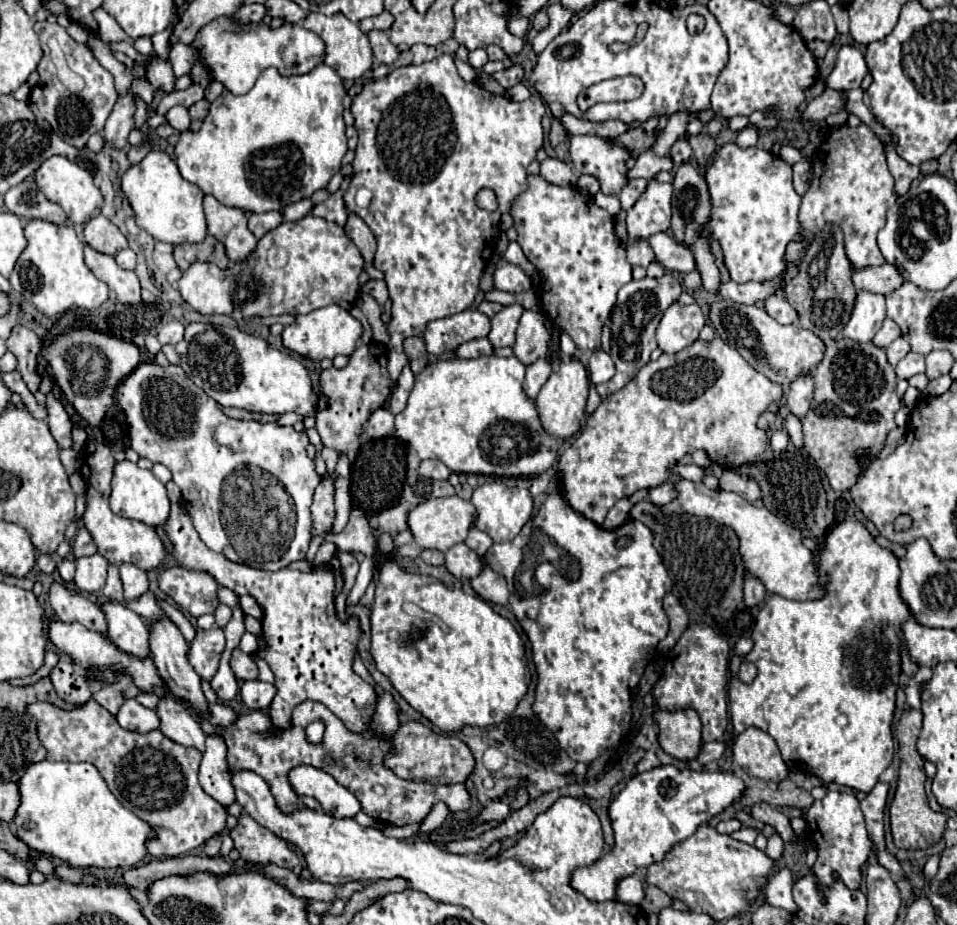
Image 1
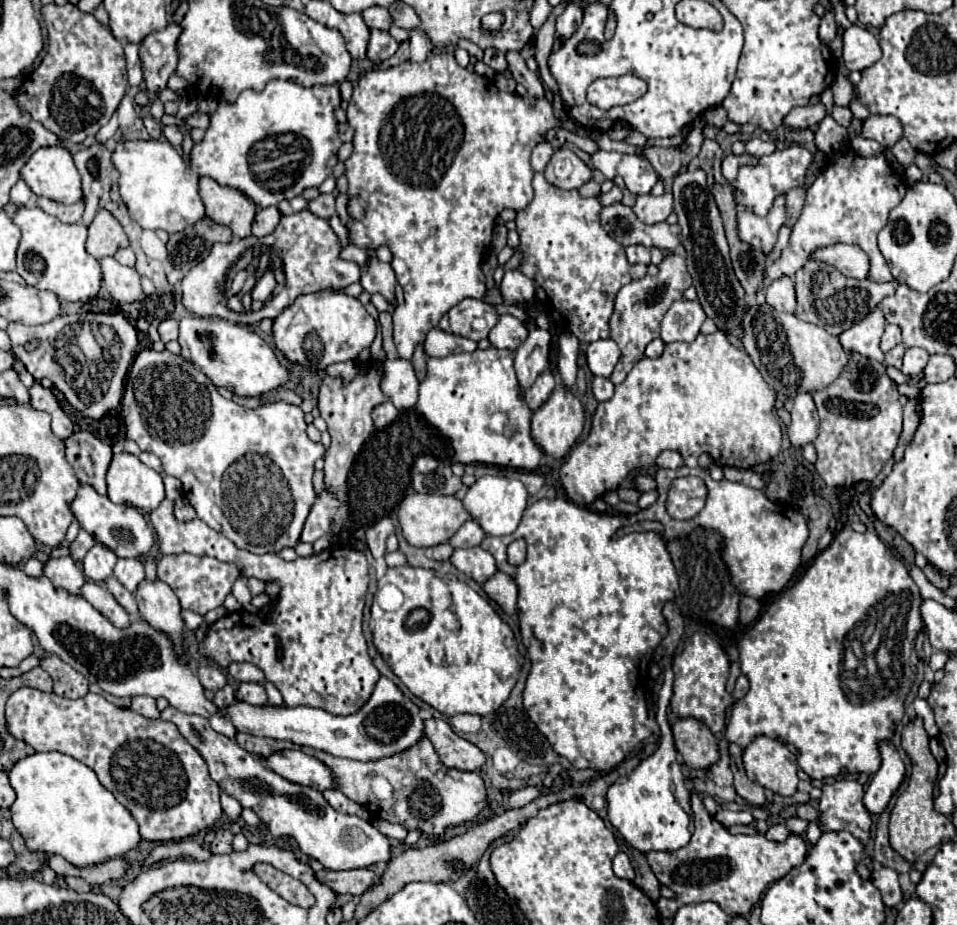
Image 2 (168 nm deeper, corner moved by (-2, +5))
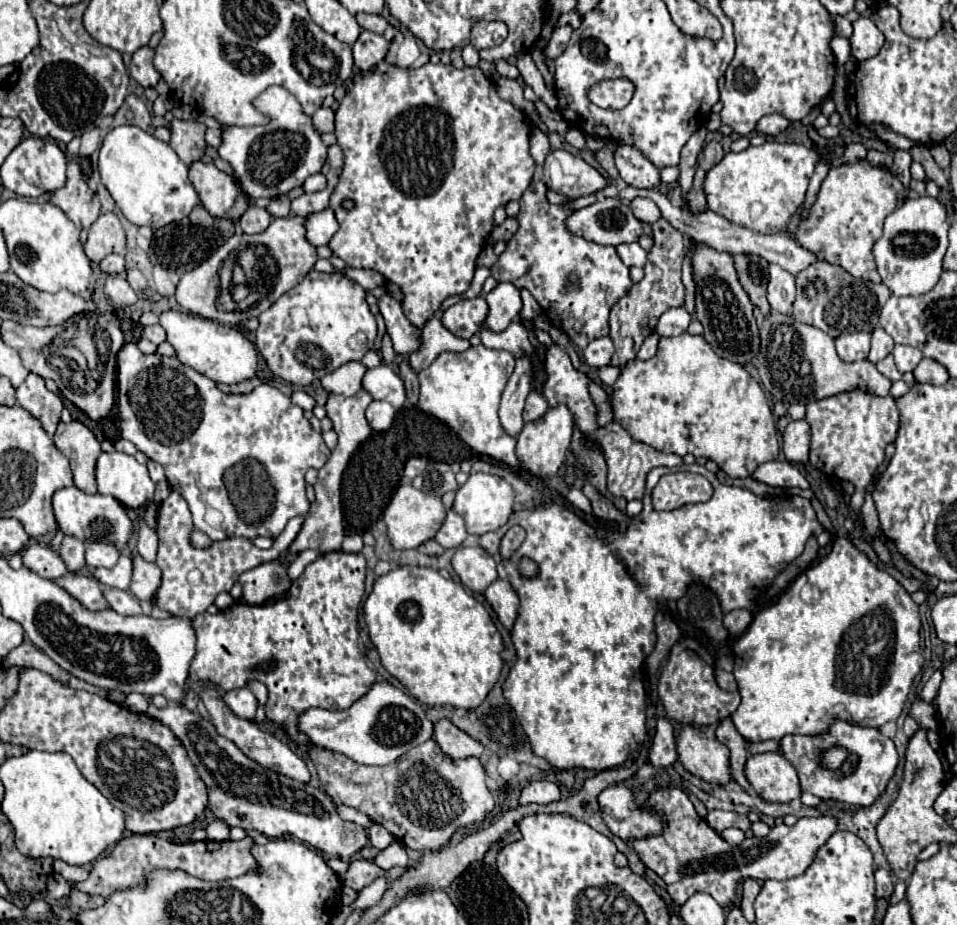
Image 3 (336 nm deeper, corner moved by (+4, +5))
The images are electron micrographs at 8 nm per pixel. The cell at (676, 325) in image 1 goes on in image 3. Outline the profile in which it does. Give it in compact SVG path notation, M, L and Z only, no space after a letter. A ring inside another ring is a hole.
M671 308L661 314L655 332L659 336L681 336L687 332L693 316L685 308Z

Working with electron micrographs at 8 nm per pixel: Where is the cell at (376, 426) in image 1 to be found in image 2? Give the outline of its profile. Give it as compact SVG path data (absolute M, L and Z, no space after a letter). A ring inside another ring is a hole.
M383 402L373 410L373 424L375 424L375 428L381 430L381 428L389 426L395 420L395 416L397 416L397 408L391 402Z

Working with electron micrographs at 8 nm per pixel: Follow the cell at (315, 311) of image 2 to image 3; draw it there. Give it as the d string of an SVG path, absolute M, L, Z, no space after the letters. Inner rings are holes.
M311 270L311 274L307 274L307 278L299 286L285 292L269 310L259 314L259 328L255 334L255 344L271 372L289 384L307 386L337 370L345 362L361 360L363 354L373 346L373 340L377 336L377 324L365 302L365 290L357 282L345 278L343 274L323 274Z

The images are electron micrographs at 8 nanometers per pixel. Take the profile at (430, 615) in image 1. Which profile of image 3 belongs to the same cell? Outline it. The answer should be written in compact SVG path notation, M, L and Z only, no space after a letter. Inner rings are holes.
M399 566L389 574L379 576L373 592L363 604L363 616L385 670L395 676L411 696L427 706L449 704L463 710L475 710L501 676L501 652L505 646L489 612L461 584L445 580L433 568Z

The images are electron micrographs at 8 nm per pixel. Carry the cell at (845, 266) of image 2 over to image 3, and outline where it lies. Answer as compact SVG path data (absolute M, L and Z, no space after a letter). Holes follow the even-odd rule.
M627 186L625 190L619 192L619 196L621 196L621 198L629 198L629 200L633 200L633 198L637 198L637 196L651 198L651 200L659 206L663 218L665 218L671 226L675 226L679 232L683 232L685 236L693 238L695 242L703 242L703 244L707 244L707 246L711 246L711 248L715 248L715 250L719 250L719 252L729 252L729 254L757 254L757 256L765 258L767 262L779 264L781 268L785 268L785 270L791 272L791 274L799 274L799 272L805 270L809 264L817 262L817 254L811 252L811 250L807 250L807 248L803 248L801 244L797 244L797 240L793 240L793 236L791 236L787 230L781 230L781 232L775 232L775 234L759 234L759 232L755 232L755 230L751 230L751 228L737 226L737 224L725 220L723 216L719 216L719 214L715 214L715 212L711 212L711 210L693 216L693 214L687 214L685 210L673 206L673 204L669 202L669 198L663 196L663 194L659 194L657 190L637 190L637 188L633 188L633 186Z

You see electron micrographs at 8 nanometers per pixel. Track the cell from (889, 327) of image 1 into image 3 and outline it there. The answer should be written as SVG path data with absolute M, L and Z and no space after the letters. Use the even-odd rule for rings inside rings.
M877 326L875 330L873 330L873 338L871 338L871 352L869 352L869 360L871 362L877 362L877 360L881 360L881 358L885 358L887 354L891 354L893 352L893 338L881 328L881 326Z

